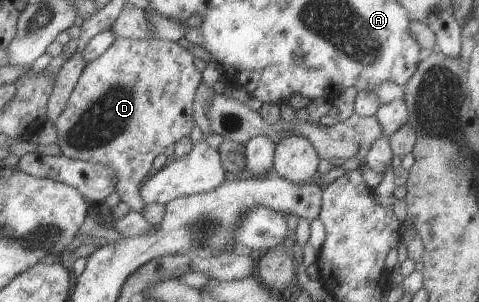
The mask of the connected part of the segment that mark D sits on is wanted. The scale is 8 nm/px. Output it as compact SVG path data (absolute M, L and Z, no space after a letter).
M116 36L115 41L97 59L86 65L84 74L80 77L76 90L72 93L72 98L70 98L70 102L66 106L66 110L62 112L62 116L58 118L58 122L55 124L58 134L57 146L60 154L77 161L104 164L104 166L112 168L116 172L116 193L119 195L120 200L127 203L130 206L130 210L142 213L147 204L144 202L144 198L142 198L141 188L144 186L146 179L154 173L152 169L154 160L160 154L164 154L170 144L175 145L180 140L188 138L190 132L194 130L194 125L197 125L196 120L194 120L194 101L197 99L197 91L203 81L203 72L196 68L194 56L180 44L165 41L164 39L144 38L144 40L140 40Z

